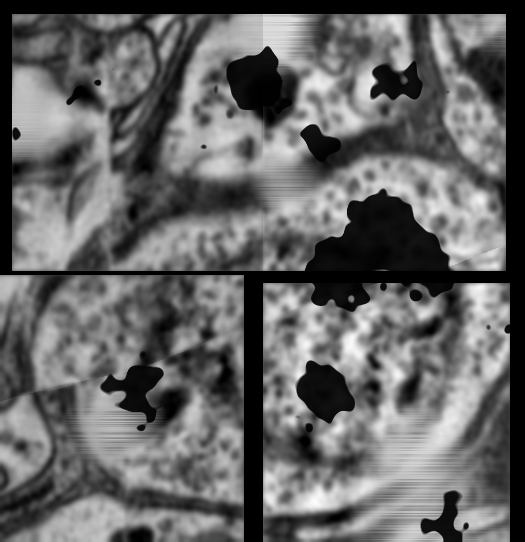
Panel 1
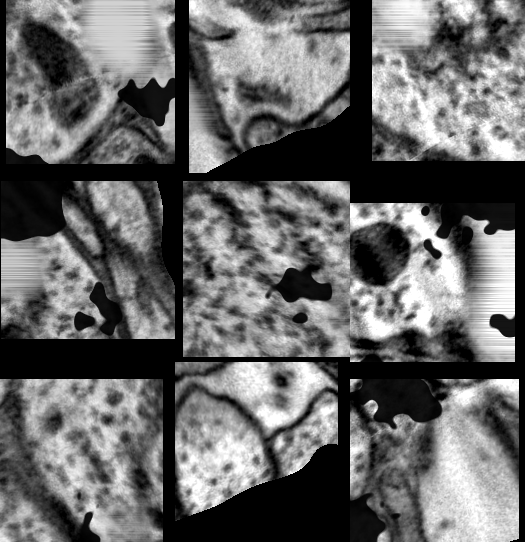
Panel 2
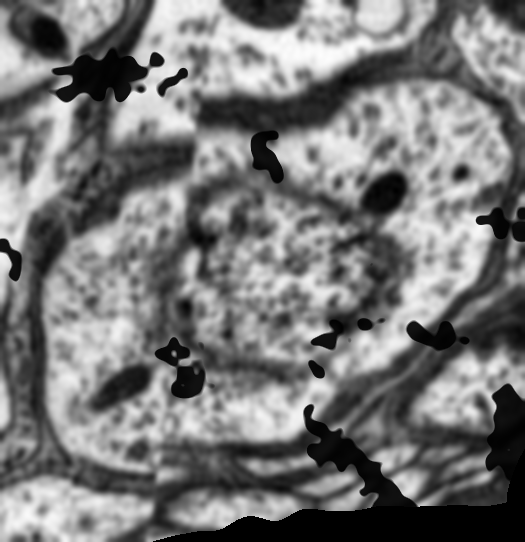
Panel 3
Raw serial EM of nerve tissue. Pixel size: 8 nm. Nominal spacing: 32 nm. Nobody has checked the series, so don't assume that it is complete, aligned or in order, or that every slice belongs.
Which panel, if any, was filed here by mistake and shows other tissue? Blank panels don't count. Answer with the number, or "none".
none

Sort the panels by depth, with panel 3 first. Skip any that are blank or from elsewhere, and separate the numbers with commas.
3, 1, 2

